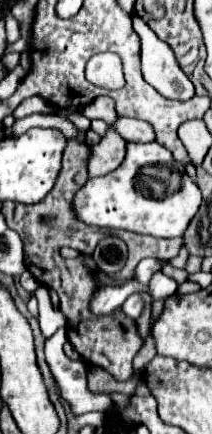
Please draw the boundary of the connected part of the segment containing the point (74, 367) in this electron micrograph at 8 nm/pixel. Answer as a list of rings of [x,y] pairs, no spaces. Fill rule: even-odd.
[[[59,329],[45,343],[47,363],[61,387],[61,397],[71,405],[73,415],[83,415],[89,411],[105,411],[111,403],[107,395],[93,393],[87,387],[87,367],[79,361],[71,361],[63,353],[63,343],[67,341],[67,331]]]

